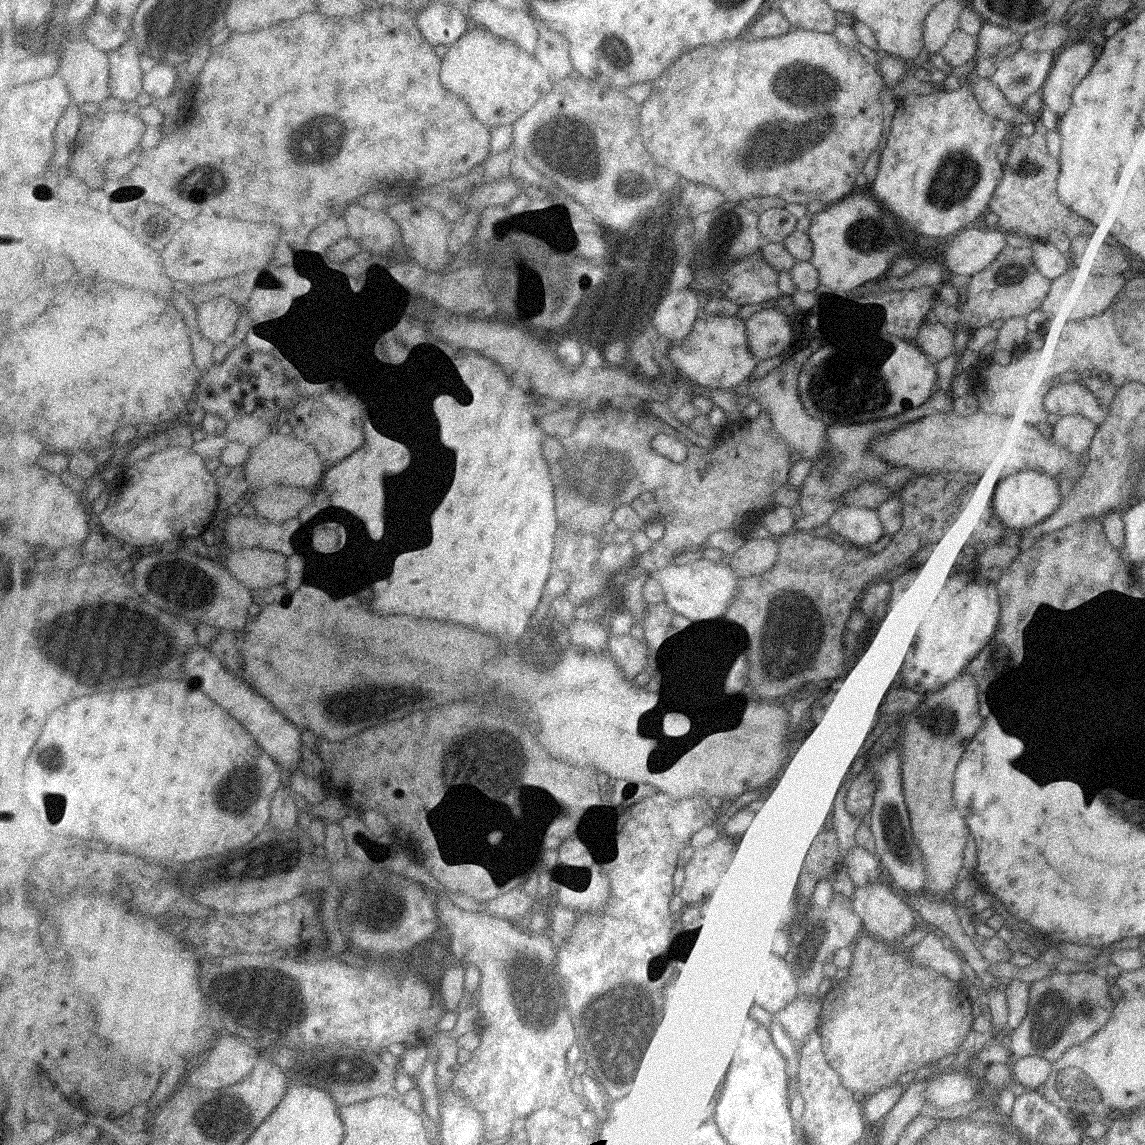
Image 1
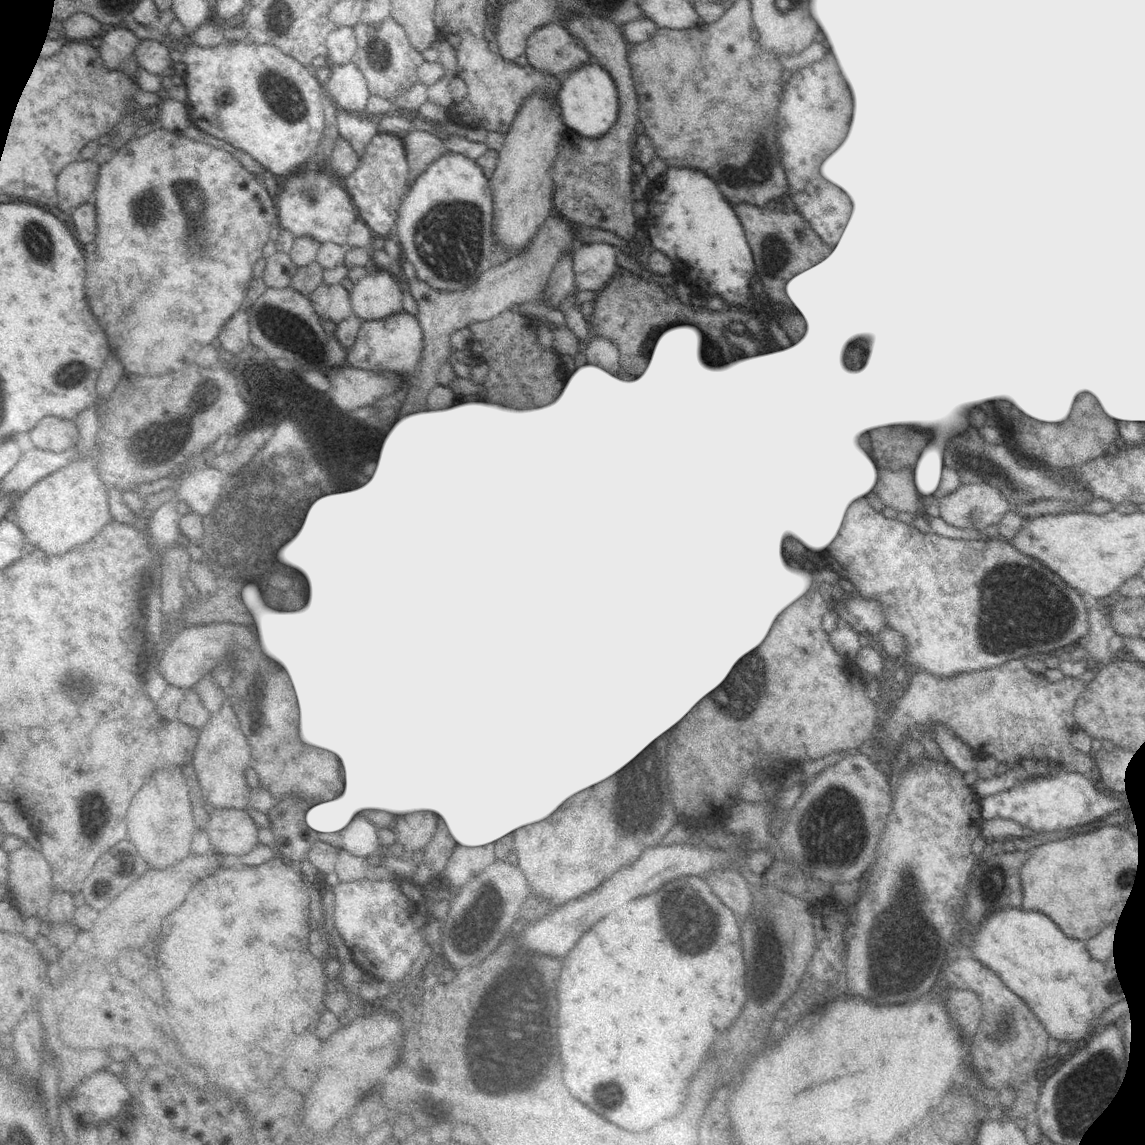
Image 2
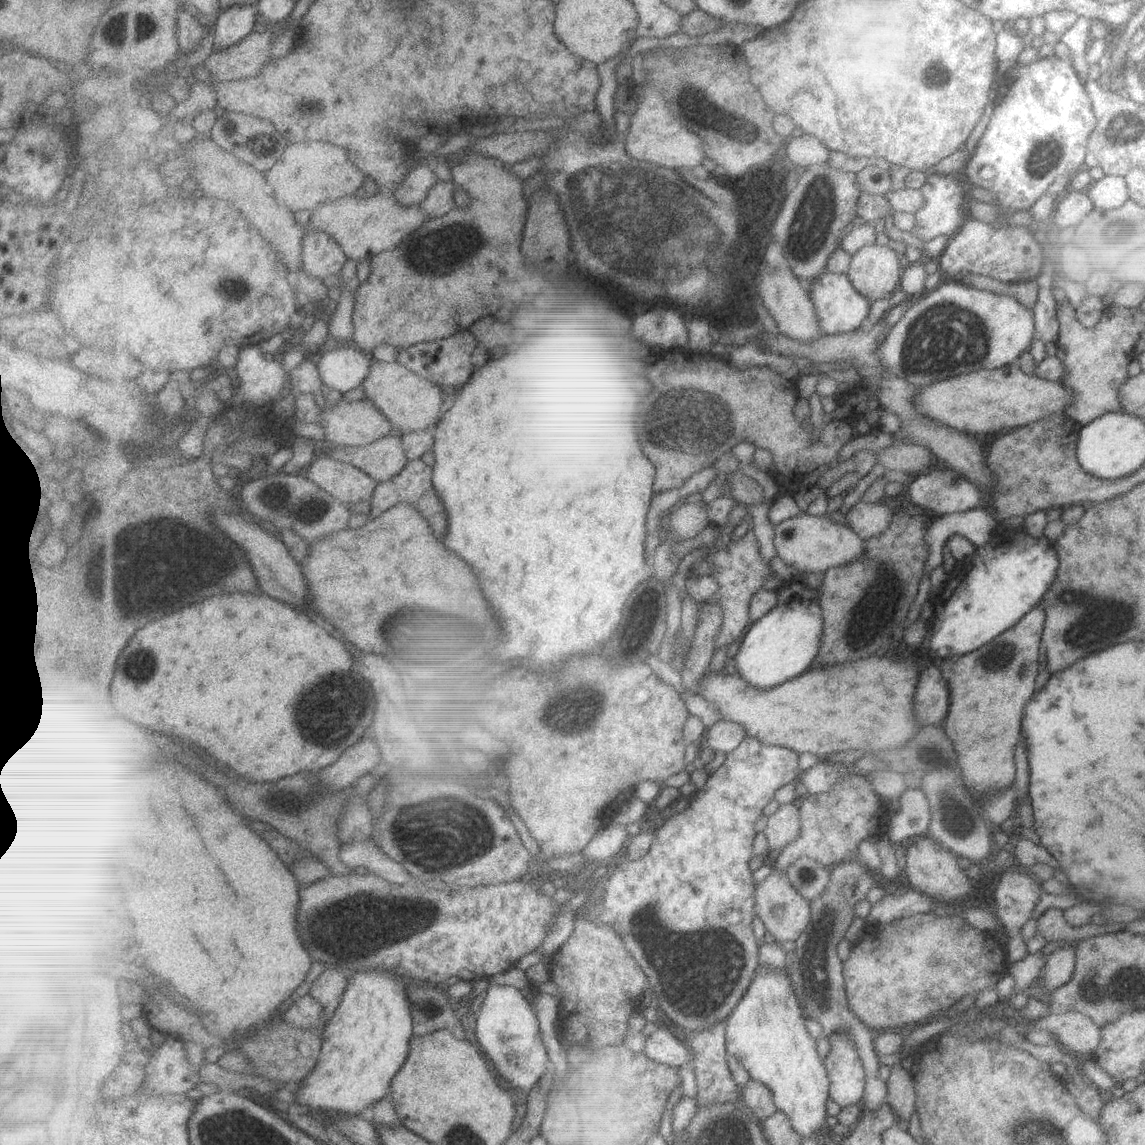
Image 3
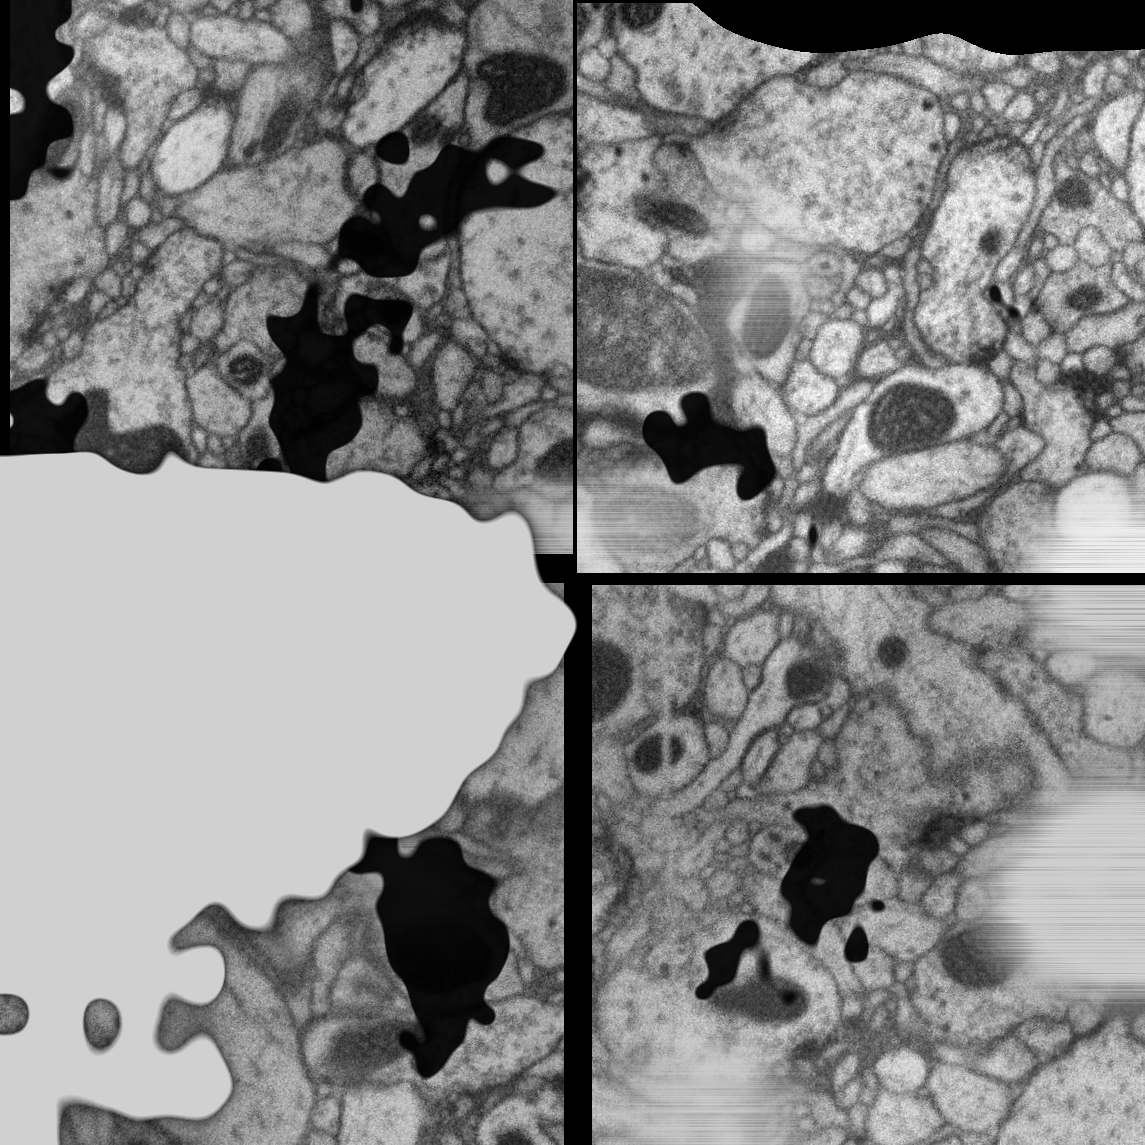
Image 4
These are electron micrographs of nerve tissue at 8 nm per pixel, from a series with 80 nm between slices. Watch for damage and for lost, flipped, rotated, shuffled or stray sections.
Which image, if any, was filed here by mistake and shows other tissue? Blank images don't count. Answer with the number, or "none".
none

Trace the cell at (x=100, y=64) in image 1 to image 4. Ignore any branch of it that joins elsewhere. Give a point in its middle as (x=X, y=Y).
(x=724, y=692)

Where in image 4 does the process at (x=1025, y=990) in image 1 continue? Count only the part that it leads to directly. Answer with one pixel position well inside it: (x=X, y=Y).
(x=503, y=450)

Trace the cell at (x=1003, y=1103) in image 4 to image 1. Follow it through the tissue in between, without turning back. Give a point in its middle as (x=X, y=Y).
(x=281, y=460)

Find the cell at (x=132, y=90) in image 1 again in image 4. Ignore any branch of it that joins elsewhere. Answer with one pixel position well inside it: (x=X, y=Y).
(x=765, y=747)

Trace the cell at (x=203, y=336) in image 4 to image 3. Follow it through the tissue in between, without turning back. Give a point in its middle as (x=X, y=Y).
(x=785, y=825)

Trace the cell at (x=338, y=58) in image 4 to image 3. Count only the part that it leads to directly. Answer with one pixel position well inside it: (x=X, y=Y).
(x=976, y=525)

